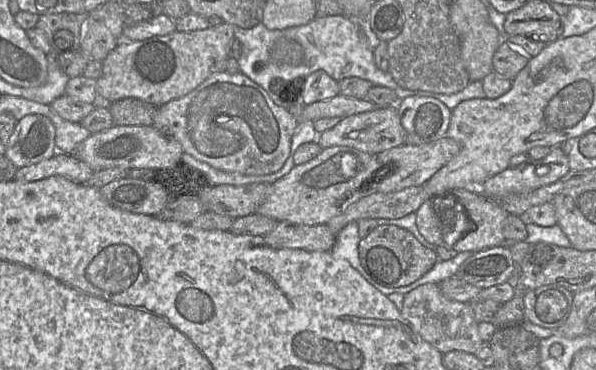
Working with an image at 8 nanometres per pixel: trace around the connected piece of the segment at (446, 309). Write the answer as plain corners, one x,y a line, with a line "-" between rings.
426,283
405,294
401,315
422,339
442,354
453,350
475,354
484,345
470,303
447,299
439,284

